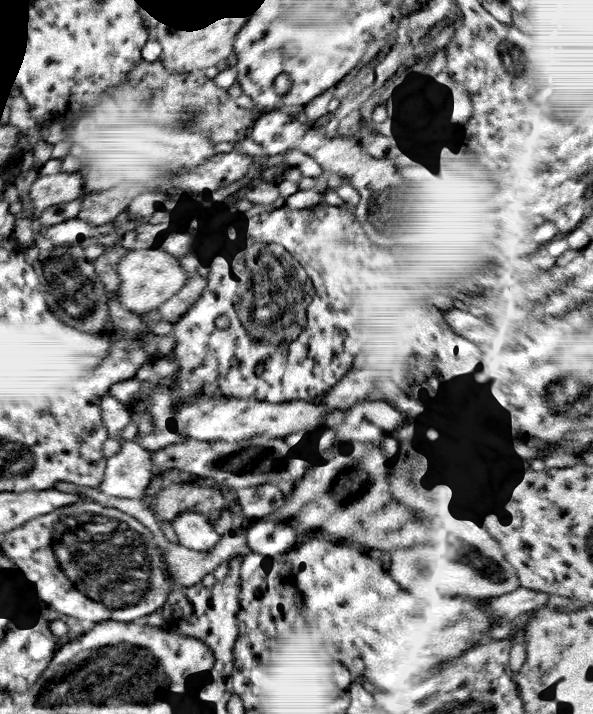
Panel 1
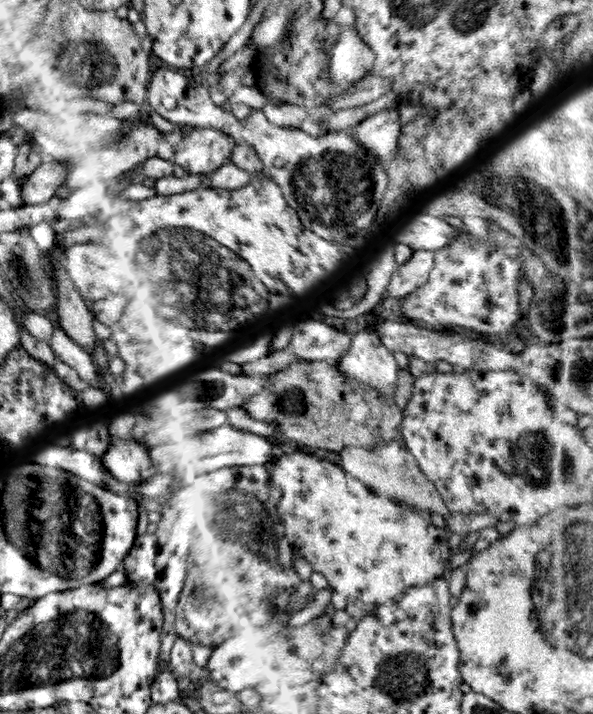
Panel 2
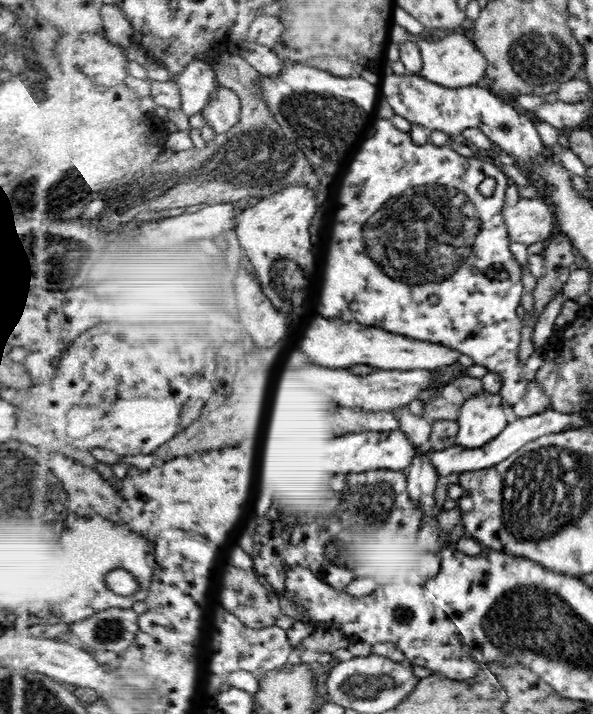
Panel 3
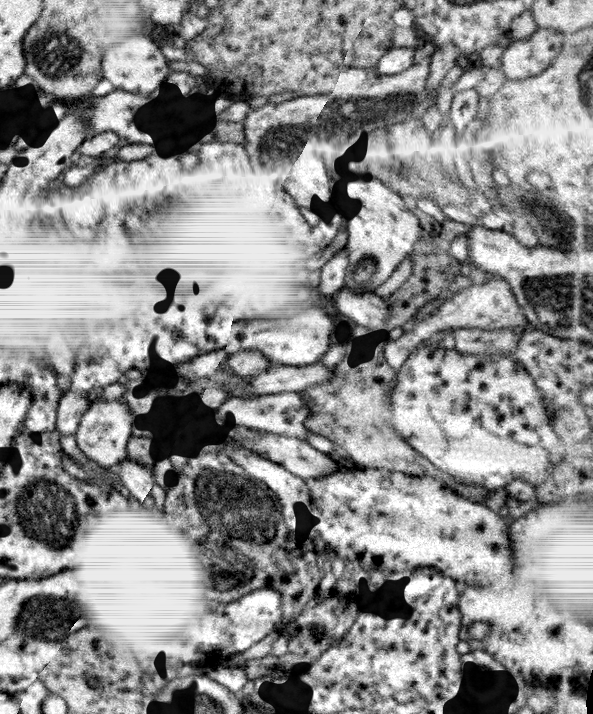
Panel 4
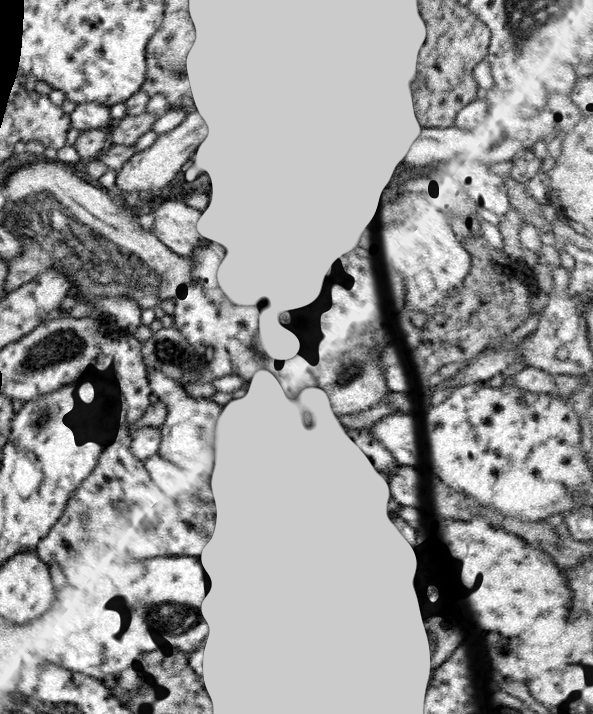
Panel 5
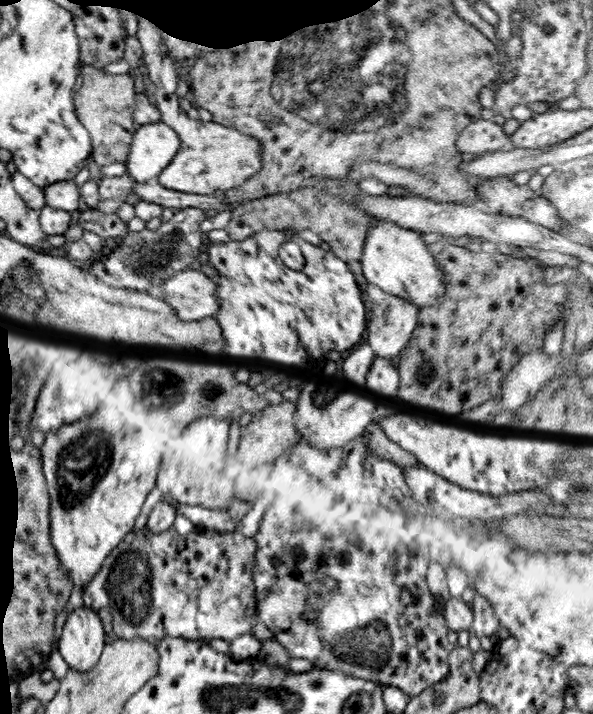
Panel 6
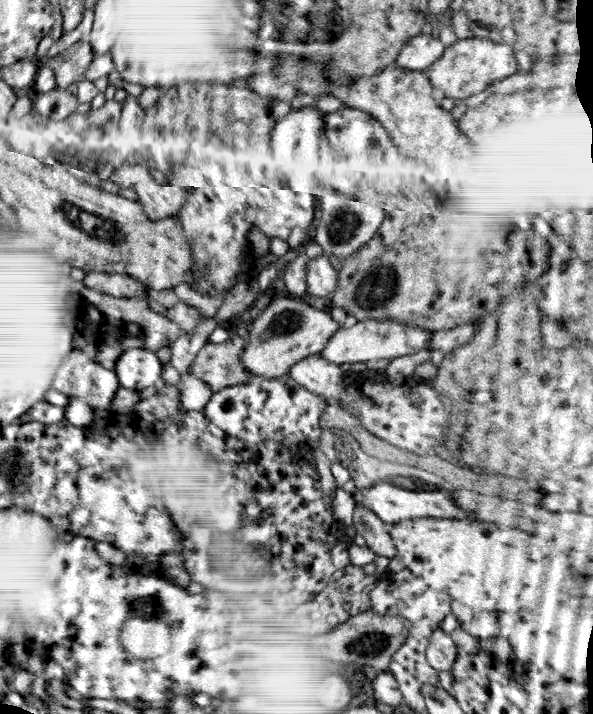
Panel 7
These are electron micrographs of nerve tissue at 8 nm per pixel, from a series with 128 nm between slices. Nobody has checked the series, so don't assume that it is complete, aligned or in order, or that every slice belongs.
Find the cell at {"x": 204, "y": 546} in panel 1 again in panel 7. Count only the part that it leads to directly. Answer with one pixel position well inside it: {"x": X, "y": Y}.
{"x": 137, "y": 368}

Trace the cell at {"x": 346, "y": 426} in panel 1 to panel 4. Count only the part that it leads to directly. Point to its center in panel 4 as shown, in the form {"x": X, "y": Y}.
{"x": 489, "y": 306}

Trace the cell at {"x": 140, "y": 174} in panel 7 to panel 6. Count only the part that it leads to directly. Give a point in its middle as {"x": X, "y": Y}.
{"x": 193, "y": 295}

